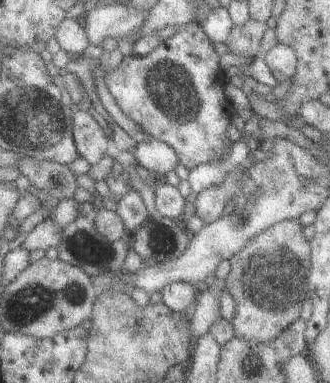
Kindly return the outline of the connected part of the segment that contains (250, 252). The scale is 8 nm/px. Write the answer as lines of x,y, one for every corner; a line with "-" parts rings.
282,220
250,239
240,251
229,257
229,272
218,281
220,287
234,300
235,310
231,326
233,335
252,344
269,342
299,317
300,301
304,301
304,273
308,269
308,239
296,220

